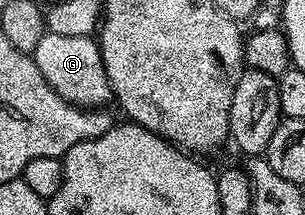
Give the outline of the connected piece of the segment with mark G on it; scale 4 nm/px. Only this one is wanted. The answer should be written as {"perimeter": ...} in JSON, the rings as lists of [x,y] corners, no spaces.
{"perimeter":[[[48,31],[38,41],[34,58],[42,77],[62,96],[67,103],[85,109],[100,109],[107,99],[113,98],[112,86],[106,77],[106,65],[102,61],[99,42],[93,36],[61,37],[58,33]]]}

